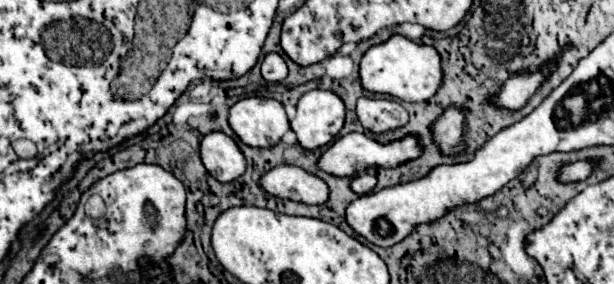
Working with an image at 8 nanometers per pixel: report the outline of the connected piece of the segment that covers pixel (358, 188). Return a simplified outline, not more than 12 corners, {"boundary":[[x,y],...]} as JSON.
{"boundary":[[360,174],[352,180],[356,194],[368,194],[376,186],[376,176]]}

